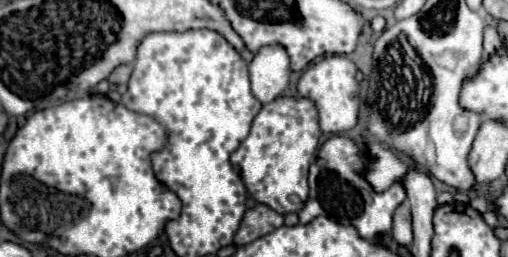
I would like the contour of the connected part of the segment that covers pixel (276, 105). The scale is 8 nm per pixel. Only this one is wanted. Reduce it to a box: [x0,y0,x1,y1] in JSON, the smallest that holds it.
[232,97,320,215]

